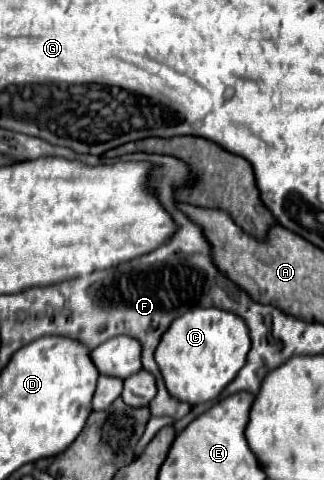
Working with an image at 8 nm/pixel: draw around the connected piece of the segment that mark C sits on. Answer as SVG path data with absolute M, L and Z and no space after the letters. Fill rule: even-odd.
M194 308L176 318L162 334L154 358L168 392L176 400L194 406L218 398L244 366L248 350L250 336L240 316L220 308Z

